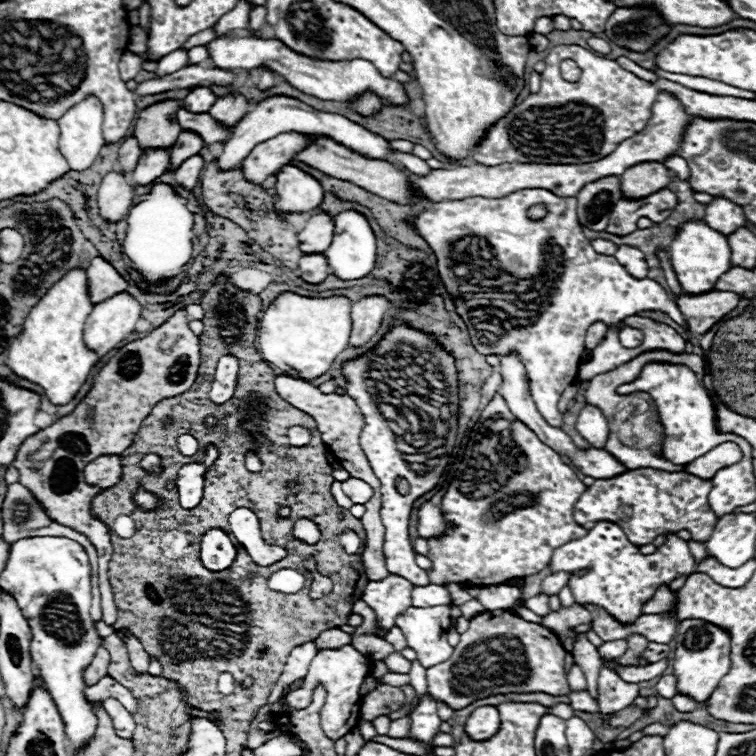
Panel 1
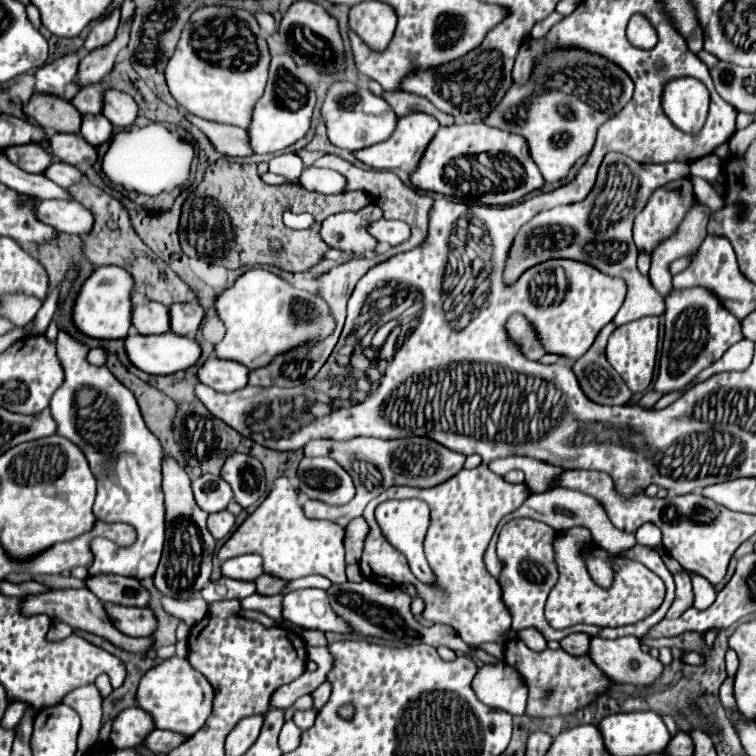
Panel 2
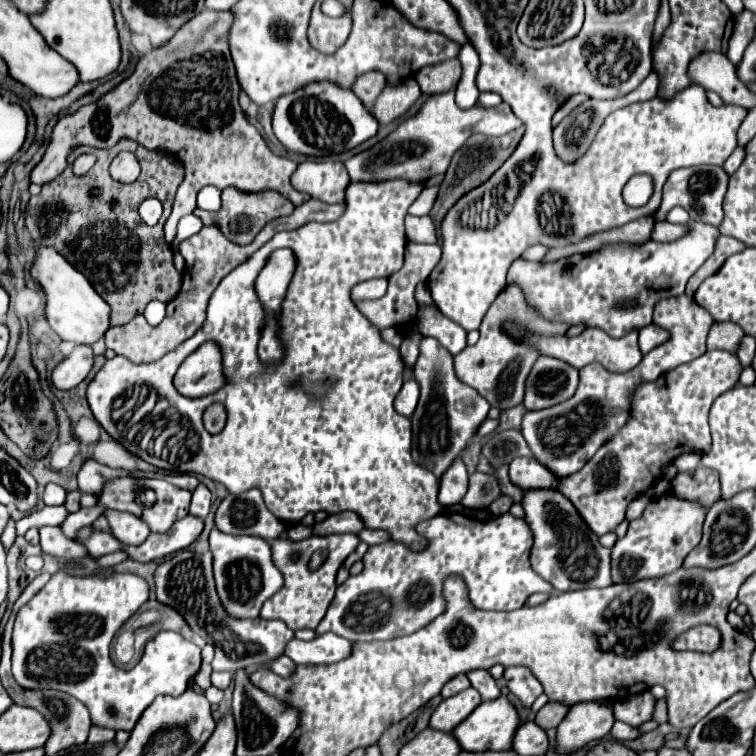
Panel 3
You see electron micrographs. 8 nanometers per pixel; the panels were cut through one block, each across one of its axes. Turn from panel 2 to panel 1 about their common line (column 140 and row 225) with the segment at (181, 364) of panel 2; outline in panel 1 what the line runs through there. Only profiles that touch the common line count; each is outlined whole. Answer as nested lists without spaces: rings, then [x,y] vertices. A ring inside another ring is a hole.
[[[344,210],[334,218],[334,238],[330,248],[324,252],[332,274],[336,274],[342,280],[356,280],[366,276],[368,272],[372,272],[374,262],[376,262],[376,236],[366,220],[364,214],[356,212],[356,210]]]

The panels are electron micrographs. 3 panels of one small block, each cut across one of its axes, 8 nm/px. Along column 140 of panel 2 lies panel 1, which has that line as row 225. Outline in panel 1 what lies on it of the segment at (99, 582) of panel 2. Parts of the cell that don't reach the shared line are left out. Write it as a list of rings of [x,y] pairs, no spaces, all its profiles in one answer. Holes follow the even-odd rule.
[[[606,176],[586,184],[578,200],[578,220],[590,230],[604,230],[608,226],[614,204],[622,198],[620,176]]]

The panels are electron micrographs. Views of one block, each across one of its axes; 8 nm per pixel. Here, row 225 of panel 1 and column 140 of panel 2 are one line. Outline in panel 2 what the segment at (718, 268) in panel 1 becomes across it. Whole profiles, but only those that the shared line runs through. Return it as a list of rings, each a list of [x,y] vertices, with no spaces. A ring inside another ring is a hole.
[[[172,656],[144,674],[136,698],[138,698],[138,706],[154,716],[156,728],[174,730],[192,736],[204,726],[204,720],[208,720],[208,716],[212,714],[214,688],[208,682],[208,678],[202,676],[202,672],[190,666],[186,658]]]

